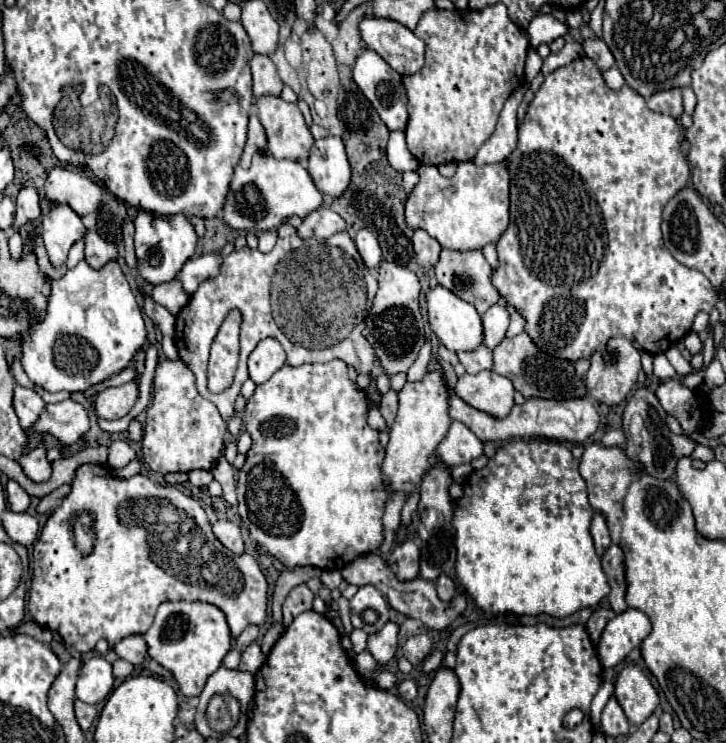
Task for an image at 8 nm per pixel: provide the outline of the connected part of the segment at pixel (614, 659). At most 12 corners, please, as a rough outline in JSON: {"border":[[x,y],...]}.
{"border":[[636,608],[612,618],[598,644],[600,664],[614,668],[650,630]]}

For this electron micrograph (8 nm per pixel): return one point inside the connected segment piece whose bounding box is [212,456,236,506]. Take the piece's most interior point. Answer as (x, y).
(223, 472)

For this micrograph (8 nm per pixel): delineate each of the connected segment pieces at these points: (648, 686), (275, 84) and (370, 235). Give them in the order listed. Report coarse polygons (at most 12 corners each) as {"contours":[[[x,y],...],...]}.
{"contours":[[[638,666],[614,686],[632,726],[658,710],[658,692]],[[268,56],[250,62],[254,98],[280,96],[282,80]],[[372,230],[354,239],[368,268],[381,263],[381,247]]]}

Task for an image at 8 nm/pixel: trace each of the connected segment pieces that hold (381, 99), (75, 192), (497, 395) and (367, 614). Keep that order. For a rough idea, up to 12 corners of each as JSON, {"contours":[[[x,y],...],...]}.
{"contours":[[[374,50],[352,70],[388,130],[408,124],[402,76]],[[54,168],[46,198],[78,216],[100,208],[104,190],[82,172]],[[496,372],[464,374],[454,392],[472,408],[506,418],[514,386]],[[374,586],[350,600],[354,628],[374,634],[388,622],[388,602]]]}

